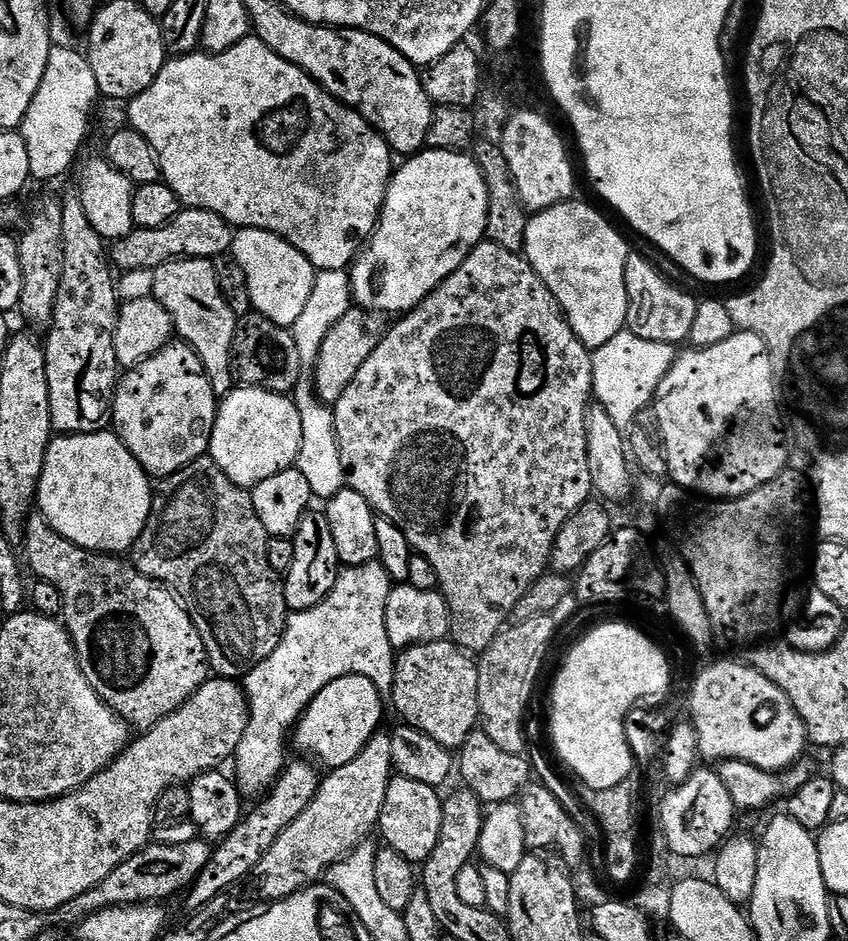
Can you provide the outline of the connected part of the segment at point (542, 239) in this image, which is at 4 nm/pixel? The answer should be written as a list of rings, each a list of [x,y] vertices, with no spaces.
[[[579,199],[565,200],[547,208],[545,212],[537,212],[531,217],[526,226],[526,242],[522,253],[528,265],[531,266],[538,278],[554,294],[560,303],[560,309],[574,334],[584,345],[595,350],[606,346],[614,334],[625,331],[628,323],[628,295],[626,294],[626,262],[630,255],[624,236],[599,212],[588,204],[579,204]]]

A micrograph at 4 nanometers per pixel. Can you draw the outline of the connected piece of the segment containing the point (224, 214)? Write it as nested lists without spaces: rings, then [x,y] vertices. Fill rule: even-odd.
[[[258,39],[243,40],[238,42],[238,46],[225,52],[211,53],[197,50],[190,56],[177,56],[169,59],[162,66],[158,78],[154,78],[154,82],[150,82],[150,86],[142,90],[142,94],[127,101],[126,108],[128,108],[127,123],[135,132],[142,134],[146,142],[150,142],[150,146],[156,152],[156,157],[160,159],[160,174],[163,183],[172,187],[181,205],[210,210],[236,230],[241,228],[266,230],[290,242],[290,246],[297,248],[319,271],[347,269],[367,245],[369,236],[376,229],[377,222],[380,221],[380,211],[394,171],[394,163],[392,164],[394,153],[388,143],[372,125],[365,122],[363,116],[355,108],[350,108],[347,104],[335,100],[313,76],[306,74],[298,66],[286,62],[286,58],[274,54],[270,46],[266,46]]]

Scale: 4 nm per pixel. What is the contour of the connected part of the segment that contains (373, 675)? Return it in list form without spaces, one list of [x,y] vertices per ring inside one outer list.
[[[378,560],[362,566],[343,567],[328,599],[305,612],[291,613],[284,627],[284,637],[278,642],[274,654],[258,662],[258,666],[254,666],[254,670],[243,677],[242,687],[248,695],[248,725],[246,734],[242,734],[242,742],[238,742],[236,747],[234,779],[245,797],[259,797],[275,784],[286,763],[284,743],[287,740],[289,743],[290,733],[295,729],[297,720],[304,715],[310,702],[314,702],[316,695],[330,686],[330,682],[347,676],[365,676],[374,682],[374,686],[378,686],[382,694],[391,693],[397,653],[390,642],[390,634],[386,634],[386,602],[393,587],[393,581]]]

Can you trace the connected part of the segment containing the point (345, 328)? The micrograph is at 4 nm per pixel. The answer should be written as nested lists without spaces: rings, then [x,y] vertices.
[[[353,306],[334,326],[330,326],[330,332],[322,341],[322,350],[318,350],[318,358],[314,362],[316,368],[316,381],[314,387],[316,394],[323,404],[334,406],[338,398],[342,398],[342,390],[354,382],[354,374],[362,370],[362,362],[374,354],[374,350],[380,345],[380,337],[386,331],[383,319],[377,318],[373,313],[365,312],[359,306]]]

